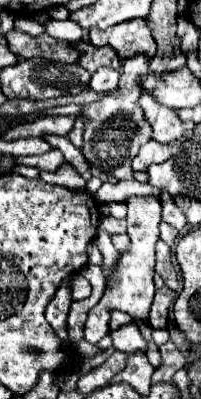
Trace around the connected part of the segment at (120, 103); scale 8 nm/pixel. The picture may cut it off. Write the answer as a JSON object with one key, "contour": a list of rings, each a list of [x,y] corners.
{"contour":[[[143,54],[123,60],[123,70],[121,70],[117,90],[105,94],[99,102],[87,104],[83,108],[83,114],[87,116],[83,156],[89,162],[93,162],[97,168],[101,168],[103,172],[115,178],[133,178],[131,160],[137,154],[137,146],[143,146],[145,142],[151,140],[151,128],[143,118],[143,110],[137,106],[137,98],[141,94],[141,88],[137,82],[141,76],[151,72],[147,62],[149,62],[147,56]]]}

